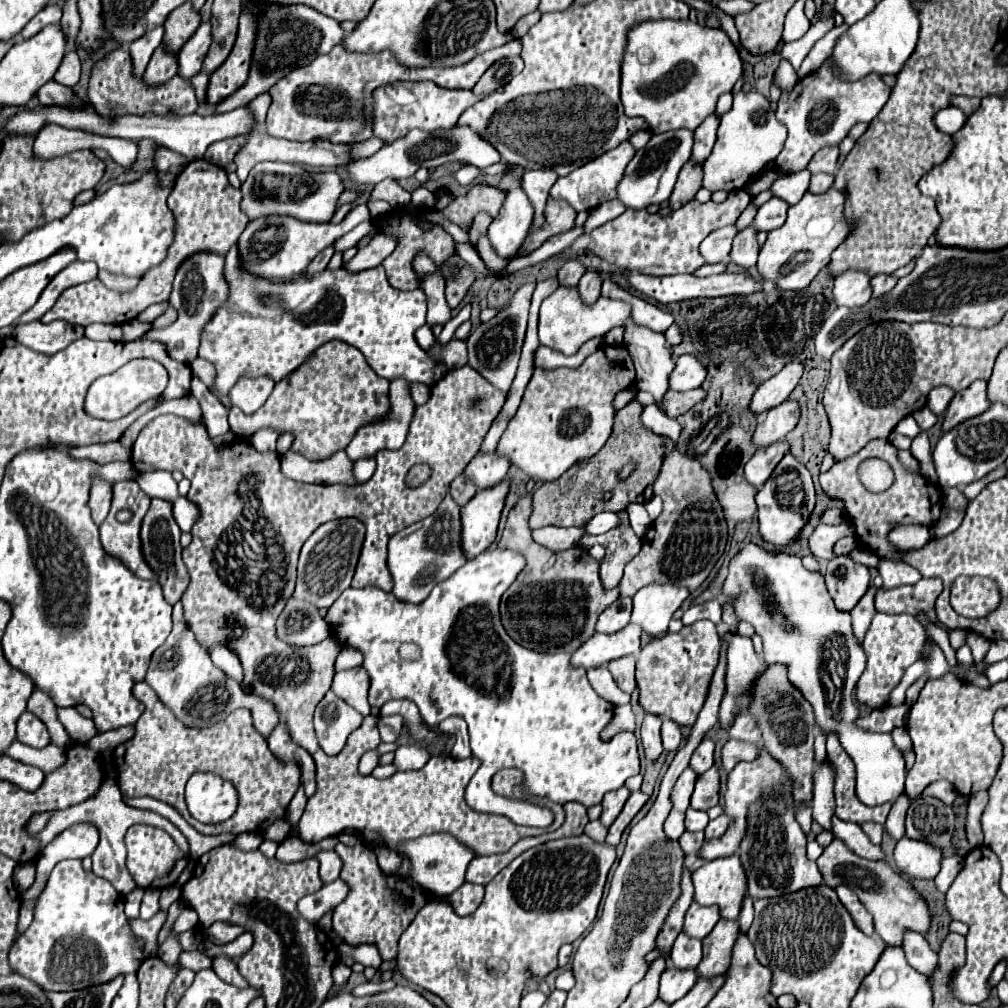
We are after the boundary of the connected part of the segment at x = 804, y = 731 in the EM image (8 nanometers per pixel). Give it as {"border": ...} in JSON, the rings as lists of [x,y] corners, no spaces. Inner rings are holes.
{"border":[[[784,665],[766,667],[766,675],[760,677],[758,687],[752,691],[752,709],[756,713],[758,725],[762,729],[764,749],[784,767],[788,779],[792,781],[792,797],[796,805],[808,805],[812,801],[812,777],[816,771],[814,741],[820,733],[815,722],[814,711],[798,689],[788,685],[784,677]]]}

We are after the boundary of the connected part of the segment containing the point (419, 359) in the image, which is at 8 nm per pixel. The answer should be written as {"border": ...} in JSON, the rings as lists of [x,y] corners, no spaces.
{"border":[[[238,243],[224,257],[224,279],[228,283],[228,299],[214,311],[210,321],[204,325],[200,335],[198,357],[216,365],[216,387],[220,393],[228,393],[238,379],[248,377],[270,377],[274,383],[290,377],[304,361],[308,361],[314,351],[328,341],[344,341],[358,351],[362,351],[366,363],[372,371],[386,379],[404,377],[408,381],[418,381],[424,385],[434,383],[434,365],[420,345],[414,339],[418,327],[426,323],[426,297],[420,289],[414,291],[398,291],[394,289],[386,275],[384,267],[378,265],[374,269],[366,269],[360,273],[350,273],[348,269],[324,269],[314,275],[296,275],[290,281],[270,281],[264,277],[256,277],[246,273],[240,261]]]}

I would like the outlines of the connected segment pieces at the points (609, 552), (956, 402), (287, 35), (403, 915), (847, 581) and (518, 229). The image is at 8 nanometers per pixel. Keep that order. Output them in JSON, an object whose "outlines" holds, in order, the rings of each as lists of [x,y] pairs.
{"outlines":[[[[624,527],[622,531],[612,529],[604,535],[598,535],[598,537],[586,535],[580,541],[580,545],[584,545],[584,549],[590,549],[592,543],[600,543],[606,549],[606,557],[602,559],[602,567],[600,567],[600,579],[602,579],[604,587],[612,589],[620,583],[626,563],[638,555],[638,551],[642,547],[640,537],[630,535],[630,529]]],[[[980,379],[980,381],[974,381],[968,389],[958,391],[954,395],[954,399],[950,401],[950,405],[944,413],[944,425],[942,425],[944,431],[956,427],[958,423],[962,423],[970,417],[982,415],[990,407],[990,401],[986,395],[986,385],[988,385],[988,381]]],[[[272,5],[266,7],[258,21],[258,39],[256,39],[256,49],[252,55],[252,67],[250,67],[250,77],[246,85],[242,85],[236,93],[220,101],[214,109],[214,113],[226,113],[236,107],[248,105],[256,95],[262,91],[268,91],[280,77],[288,75],[292,69],[300,65],[308,65],[312,59],[318,55],[328,53],[332,47],[340,45],[344,39],[344,31],[338,21],[332,21],[330,17],[318,15],[316,11],[308,9],[306,5],[300,7],[280,7]]],[[[336,845],[336,853],[344,861],[340,879],[348,885],[348,897],[334,909],[332,923],[334,931],[352,947],[356,945],[376,945],[384,961],[394,961],[398,955],[398,939],[412,923],[416,913],[428,903],[428,893],[420,887],[410,887],[398,875],[386,875],[376,863],[376,855],[368,845]]],[[[836,557],[826,569],[826,587],[838,611],[852,611],[868,591],[870,573],[848,557]]],[[[508,171],[496,185],[504,191],[504,203],[488,227],[492,247],[500,257],[510,257],[522,245],[532,225],[534,207],[520,185],[520,173]]]]}

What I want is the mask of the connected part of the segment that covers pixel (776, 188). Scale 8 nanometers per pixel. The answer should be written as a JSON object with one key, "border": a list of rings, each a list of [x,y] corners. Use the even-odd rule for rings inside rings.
{"border":[[[804,169],[798,173],[790,173],[786,177],[780,177],[770,189],[774,191],[776,197],[794,205],[808,191],[808,185],[810,185],[810,171]]]}

